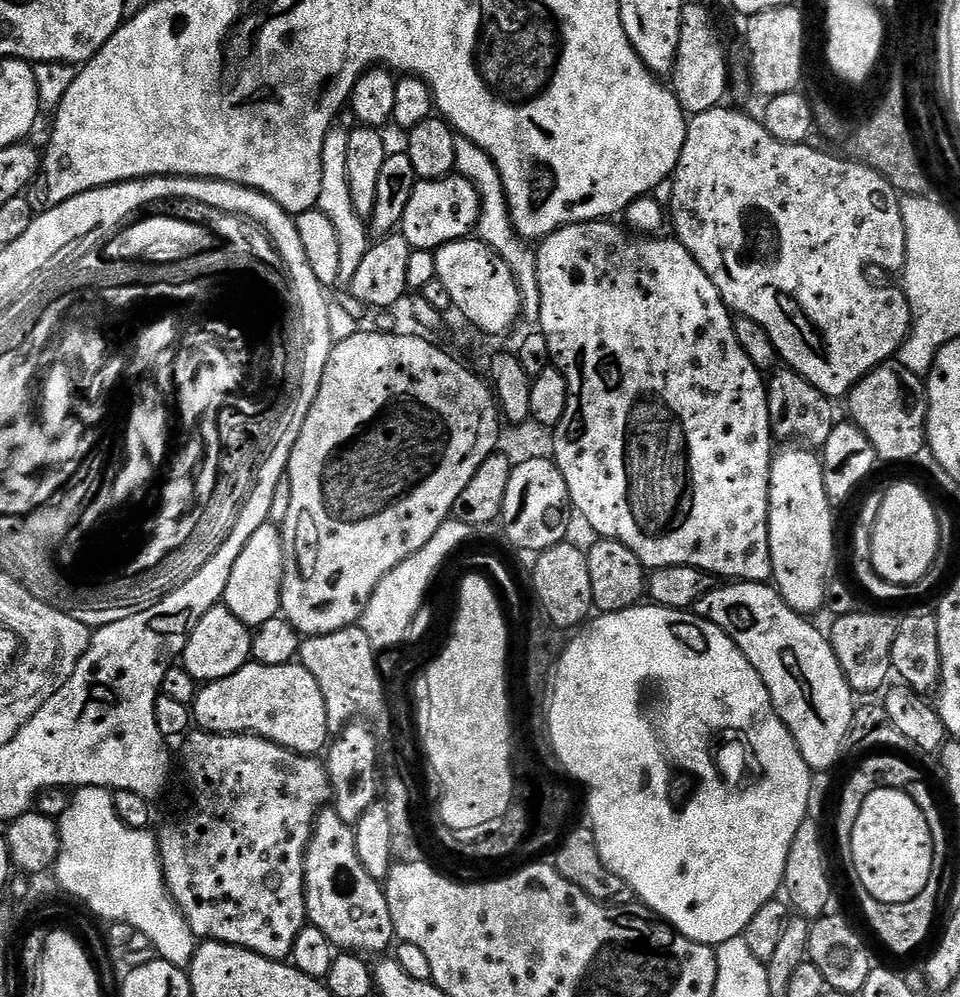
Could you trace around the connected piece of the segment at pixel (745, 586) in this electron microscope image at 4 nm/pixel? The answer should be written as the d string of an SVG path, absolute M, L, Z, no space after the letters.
M724 582L721 584L724 584L721 588L720 585L714 586L701 600L696 601L694 605L696 615L721 628L736 643L738 650L746 654L750 666L758 670L762 682L766 682L770 702L778 718L782 718L786 730L790 730L806 766L816 774L834 767L844 752L844 743L857 705L852 702L854 693L842 674L842 666L838 666L838 658L832 649L831 639L825 633L823 636L811 624L813 622L811 619L795 612L780 597L780 593L771 583Z

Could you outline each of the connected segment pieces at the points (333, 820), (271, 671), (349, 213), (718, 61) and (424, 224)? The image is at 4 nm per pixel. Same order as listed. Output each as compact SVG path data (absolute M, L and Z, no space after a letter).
M335 810L321 811L316 818L316 823L312 825L312 837L308 843L306 850L306 858L304 859L304 901L306 902L306 910L308 911L307 923L313 928L322 930L322 934L326 934L326 938L330 938L330 942L336 949L346 952L355 952L357 954L369 954L368 952L380 952L376 954L384 954L384 952L393 947L396 940L396 931L394 930L394 922L390 922L390 906L386 902L386 894L382 887L381 881L376 880L370 874L366 874L366 866L362 866L362 862L358 858L358 850L356 849L356 833L353 825L342 822L342 818L338 818Z
M299 662L282 666L243 664L230 678L205 683L191 705L197 729L218 734L247 734L273 740L278 746L316 756L325 751L330 740L326 718L326 698L314 682L314 674Z
M334 126L327 132L327 136L323 140L323 150L318 154L318 163L322 166L322 190L319 191L317 209L328 216L330 222L334 224L338 236L338 244L340 244L338 281L342 284L348 284L350 282L351 278L356 274L362 258L364 258L370 247L370 236L367 225L363 217L358 215L350 198L350 188L348 188L346 172L348 142L348 132L339 126Z
M691 2L685 3L680 19L680 37L678 38L678 48L676 50L676 64L670 73L670 87L676 96L681 108L685 113L695 114L705 112L711 108L721 107L724 95L728 92L728 60L724 57L724 48L720 45L720 36L716 33L716 28L712 25L712 20L708 17L708 12L704 8L699 8Z
M451 174L440 179L421 179L412 187L410 202L406 202L398 232L412 250L421 248L430 252L455 240L465 239L471 233L468 231L481 220L480 195L464 176Z

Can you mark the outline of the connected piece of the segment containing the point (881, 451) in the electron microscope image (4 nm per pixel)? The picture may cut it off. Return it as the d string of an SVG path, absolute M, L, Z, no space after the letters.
M889 362L881 364L858 381L846 397L851 423L859 428L877 457L884 460L912 460L926 448L928 401L926 384L910 370Z

